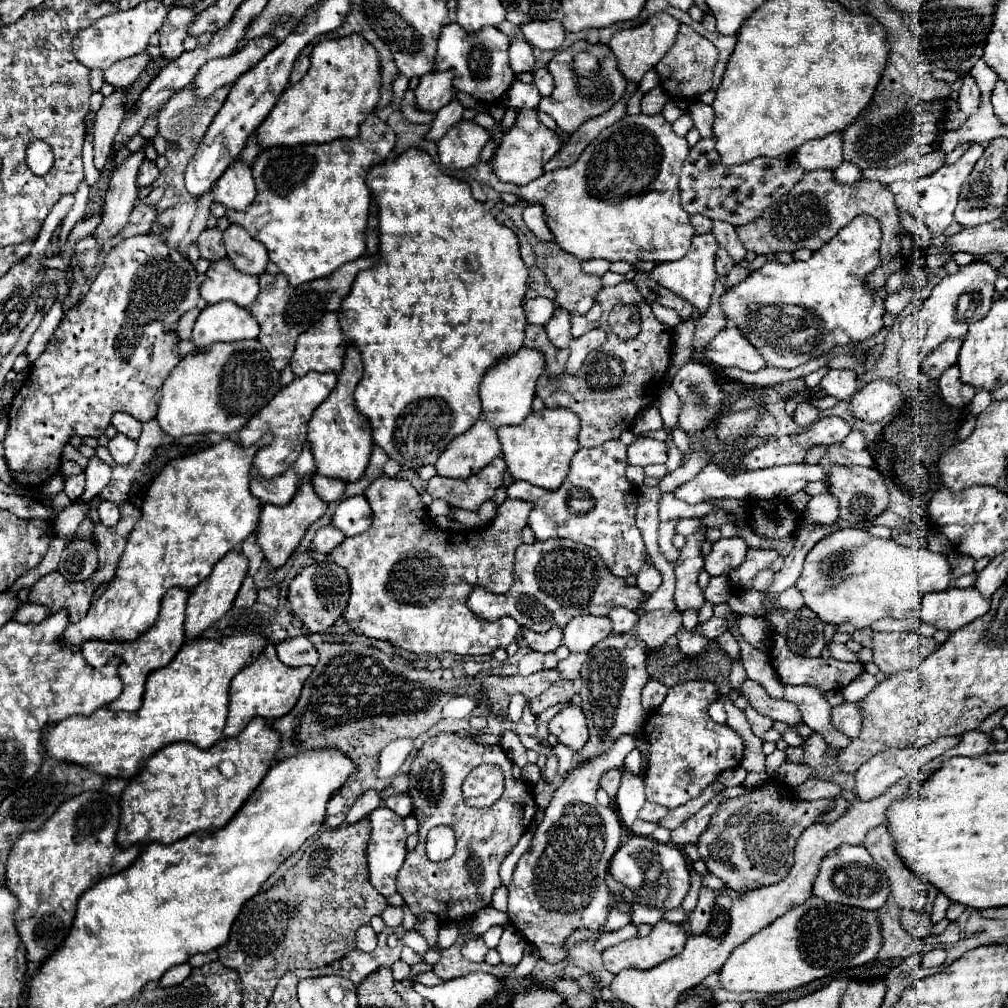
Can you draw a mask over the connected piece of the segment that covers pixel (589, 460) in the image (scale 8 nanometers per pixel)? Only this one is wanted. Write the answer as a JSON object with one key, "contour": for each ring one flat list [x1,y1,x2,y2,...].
{"contour":[[610,440,596,448,580,448,570,462,570,472,560,490,550,492,530,482,514,482,508,488,508,496,534,504,528,526,538,542,550,538,582,542,602,556,612,574,620,578,636,576,636,586,650,596,660,586,662,574,648,562,642,534,636,526,638,490,628,482,626,466,626,446,620,440]]}

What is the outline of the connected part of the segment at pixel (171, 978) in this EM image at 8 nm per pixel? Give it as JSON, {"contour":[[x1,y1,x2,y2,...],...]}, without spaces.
{"contour":[[190,964,174,966,174,968,170,968,170,970,160,978,158,984,160,984,160,986,176,986,176,984,182,984,190,972,192,972,192,966,190,966]]}

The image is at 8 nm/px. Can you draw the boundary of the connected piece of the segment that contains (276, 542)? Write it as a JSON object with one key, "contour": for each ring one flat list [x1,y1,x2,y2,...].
{"contour":[[310,472,308,476,302,478,302,482,300,482,300,486,298,486,298,490,294,494,294,498,286,506,266,504,262,508,260,522,258,522,258,530,256,530,256,538,258,538,258,544,260,544,262,552,264,552,264,558,274,568,284,566,284,562,294,552,294,548,302,540,302,536,308,530,308,526,314,524,318,518,322,518,326,514,326,502,322,498,318,498,314,494,314,490,312,490,312,476,314,476,314,472]]}

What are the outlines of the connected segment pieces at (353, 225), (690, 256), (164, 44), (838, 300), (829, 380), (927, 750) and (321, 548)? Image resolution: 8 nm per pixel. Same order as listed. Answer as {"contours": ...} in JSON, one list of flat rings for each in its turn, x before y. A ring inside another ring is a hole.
{"contours":[[[370,114,362,124,356,138,342,138,330,144,316,146,272,146,262,150,252,164,254,180,256,180,256,198,254,202,238,212,226,210,226,218,232,224,242,226,250,232,252,238,260,240,268,248,270,260,288,276,292,286,300,286,304,282,330,276,336,268,346,262,360,258,366,250,366,224,368,224,368,208,370,208,370,190,366,186,366,174,372,166,384,162,396,144,394,130,382,122,376,114]],[[696,234,692,238,692,246,688,250,688,254,680,260,674,260,674,262,662,262,658,264,650,276,660,282,664,288,672,290,676,296,684,298,686,302,690,302,700,314,706,314,708,306,710,306,710,298,712,298,712,292,714,292,714,282,718,278,716,274,716,268,714,268,714,254,718,250,718,242,712,234]],[[174,6,170,12,168,12,168,18,164,20,162,28,158,30,160,34,160,56,166,60,166,62,172,62,176,60,184,48,182,48,182,40,188,36,188,26,190,22,194,20,194,14,190,8,178,8]],[[856,216,846,228,842,228,830,242,826,242,820,250,816,250,810,260,800,262,794,260,790,264,782,262,766,262,764,268,752,272,744,282,730,288,722,298,722,310,728,320,732,320,738,330,758,348,758,352,764,356,766,366,776,368,796,368,808,360,816,360,822,354,828,354,834,346,844,346,850,342,868,340,882,328,882,316,884,316,884,298,886,292,878,292,872,296,864,288,866,274,872,272,880,264,880,222,874,216],[756,306,758,310,752,312,750,308],[784,306,800,306,800,318,786,314]],[[842,368,842,370,830,370,824,380,820,382,820,386,826,390,828,396,834,396,838,400,846,400,852,394,858,392,860,384,858,384,858,374,854,370]],[[952,736,952,738,938,738,936,742,930,742,928,746,922,746,922,748,890,748,890,750,884,750,876,756,872,756,868,762,864,762,858,770,856,770,856,788,854,788,854,794,858,800,872,800,872,798,878,798,880,794,884,794,892,784,896,784,898,780,922,770,928,762,932,762,934,758,942,756,946,750,954,748,956,744,960,742,958,736]],[[328,524,316,532,316,536,312,540,312,548,320,554,330,554,336,546,340,546,340,542,344,542,344,538,346,536,336,526]]]}

